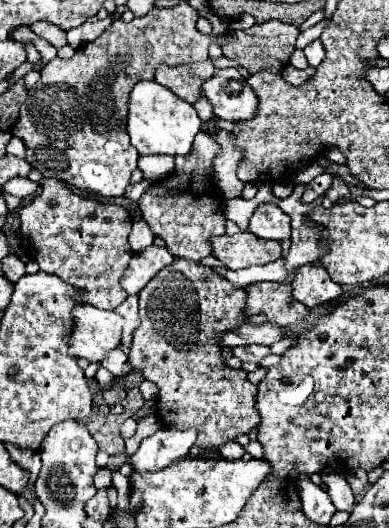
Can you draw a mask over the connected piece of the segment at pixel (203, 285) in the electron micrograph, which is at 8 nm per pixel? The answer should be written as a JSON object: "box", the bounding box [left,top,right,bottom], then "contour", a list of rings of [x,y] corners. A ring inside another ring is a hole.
{"box":[128,258,262,454],"contour":[[[178,258],[174,264],[162,268],[162,270],[144,286],[144,290],[138,294],[138,298],[140,298],[140,326],[138,326],[138,328],[134,330],[134,334],[132,334],[132,344],[130,344],[130,350],[128,350],[128,366],[130,366],[130,370],[140,372],[140,374],[144,376],[144,380],[148,380],[148,382],[152,382],[152,384],[158,386],[158,402],[156,402],[156,408],[158,408],[158,410],[156,410],[156,418],[158,418],[158,422],[160,422],[162,426],[166,426],[166,428],[176,428],[176,430],[194,428],[194,430],[198,432],[196,446],[202,450],[202,454],[216,454],[216,452],[220,452],[220,448],[222,448],[226,442],[234,440],[236,436],[256,432],[256,430],[258,430],[258,422],[262,422],[262,418],[260,418],[260,414],[258,414],[258,410],[256,410],[258,386],[248,380],[248,372],[246,372],[246,370],[234,370],[234,368],[226,366],[226,358],[222,356],[222,344],[220,344],[220,340],[222,340],[222,336],[224,336],[226,330],[232,330],[232,328],[242,326],[242,324],[246,322],[246,318],[248,318],[246,312],[244,312],[244,310],[246,310],[246,290],[242,290],[242,288],[232,288],[232,284],[230,284],[226,278],[218,276],[212,268],[208,268],[208,266],[204,266],[204,264]]]}

